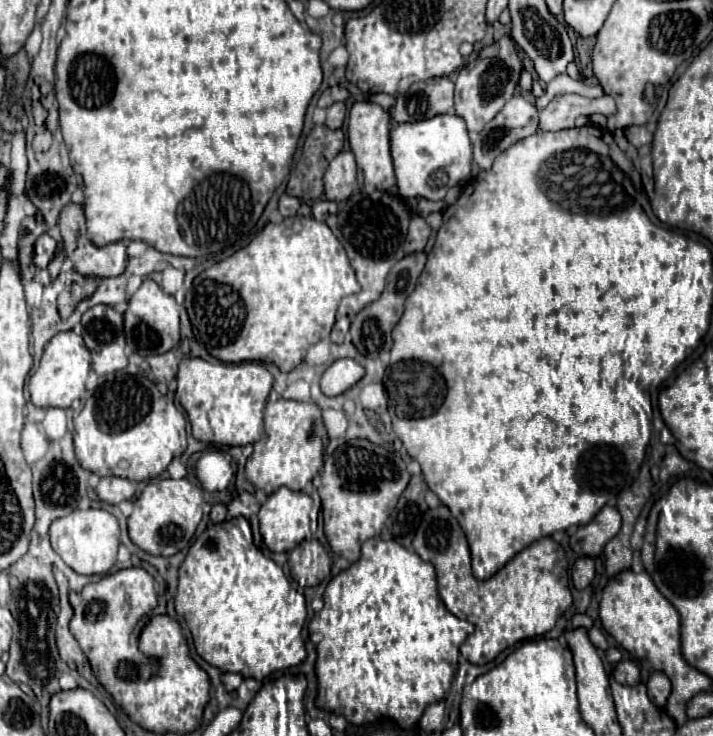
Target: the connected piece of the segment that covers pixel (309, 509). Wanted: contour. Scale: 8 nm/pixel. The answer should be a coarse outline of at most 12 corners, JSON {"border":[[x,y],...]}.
{"border":[[280,487],[260,507],[260,535],[274,551],[312,537],[319,509]]}

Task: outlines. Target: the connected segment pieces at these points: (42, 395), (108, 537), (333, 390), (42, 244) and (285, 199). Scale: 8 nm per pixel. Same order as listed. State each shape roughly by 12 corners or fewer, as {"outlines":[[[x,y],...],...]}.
{"outlines":[[[74,331],[44,347],[28,383],[36,407],[82,397],[90,351]],[[104,509],[50,525],[52,549],[76,573],[106,575],[120,545]],[[338,359],[322,375],[322,393],[340,395],[358,383],[364,369]],[[48,233],[36,241],[34,265],[44,267],[56,255],[56,239]],[[290,195],[280,197],[280,213],[294,217],[300,201]]]}

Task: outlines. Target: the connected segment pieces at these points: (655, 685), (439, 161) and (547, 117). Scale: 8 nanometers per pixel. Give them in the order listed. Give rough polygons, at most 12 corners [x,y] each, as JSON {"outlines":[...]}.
{"outlines":[[[652,673],[646,685],[654,705],[664,707],[670,695],[668,677]],[[400,123],[390,145],[404,199],[440,201],[472,177],[466,123]],[[558,95],[540,113],[540,131],[574,127],[578,115],[612,115],[612,103]]]}

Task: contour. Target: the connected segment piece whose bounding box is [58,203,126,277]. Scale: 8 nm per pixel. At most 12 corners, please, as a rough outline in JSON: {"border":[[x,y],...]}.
{"border":[[66,205],[58,227],[80,275],[114,277],[126,267],[122,241],[90,243],[80,205]]}

